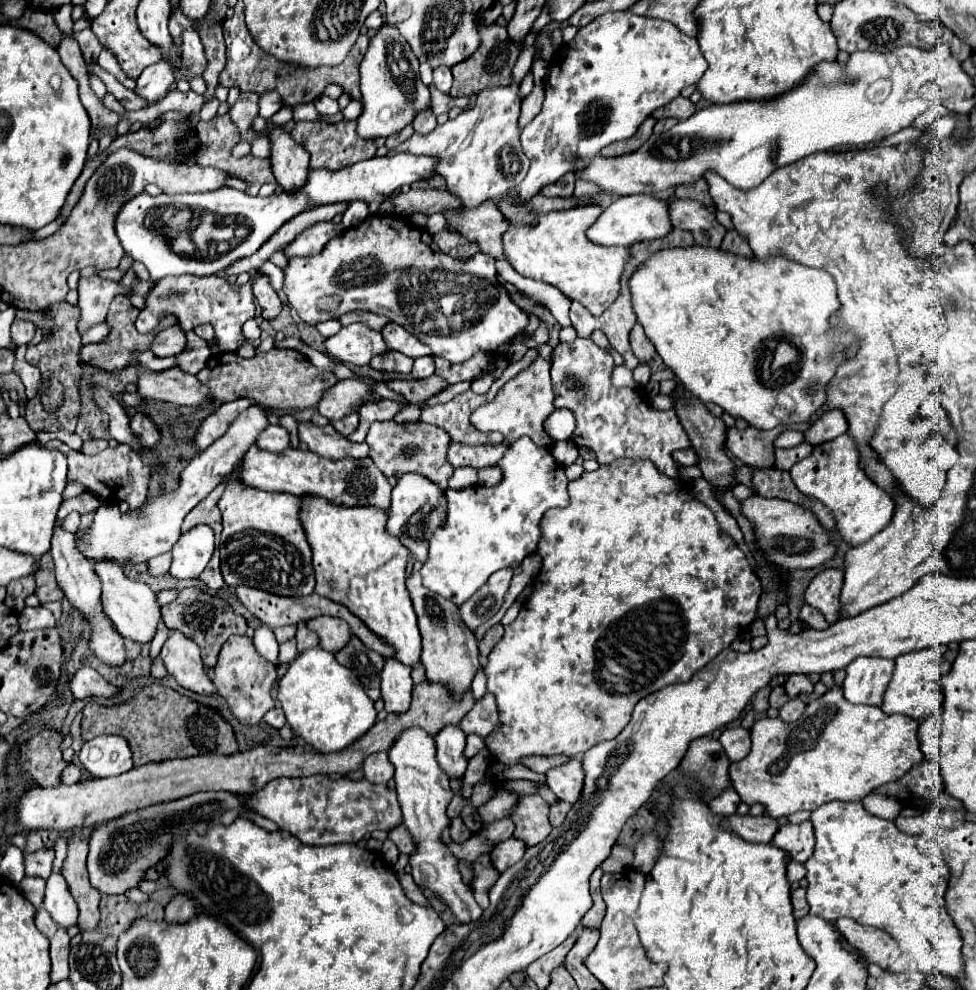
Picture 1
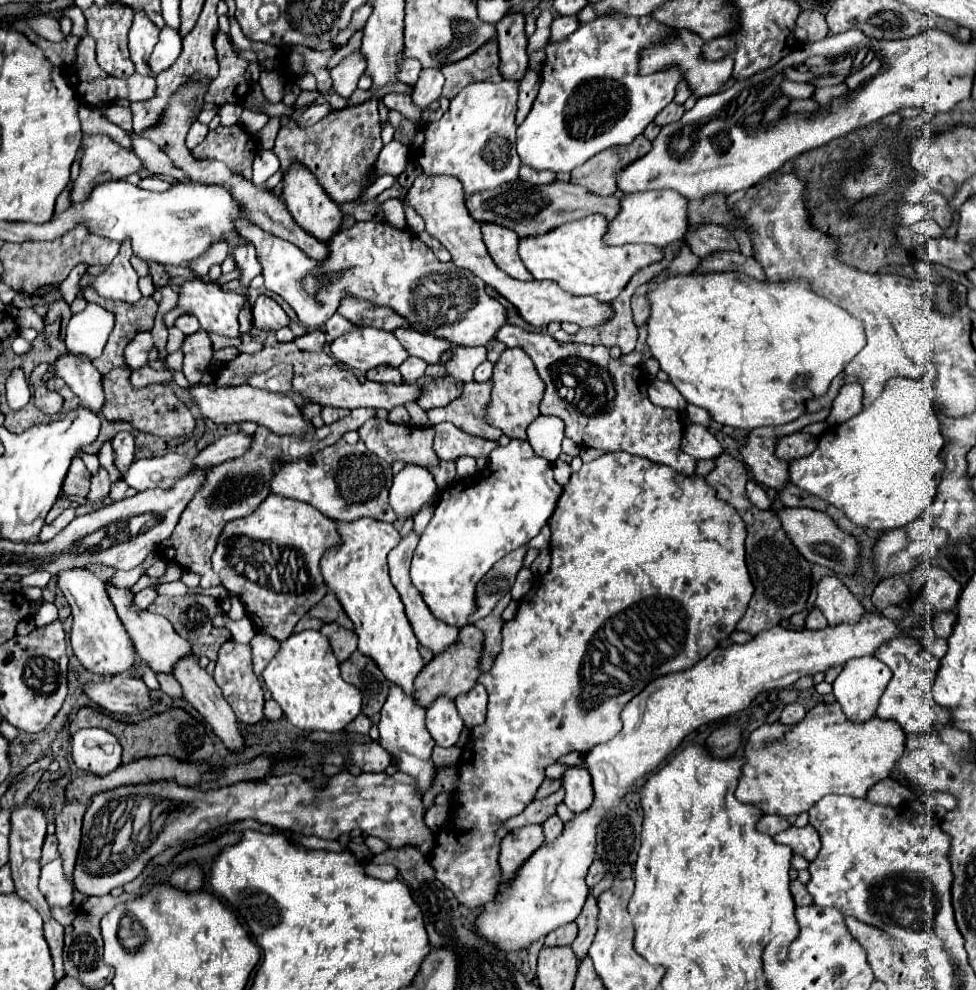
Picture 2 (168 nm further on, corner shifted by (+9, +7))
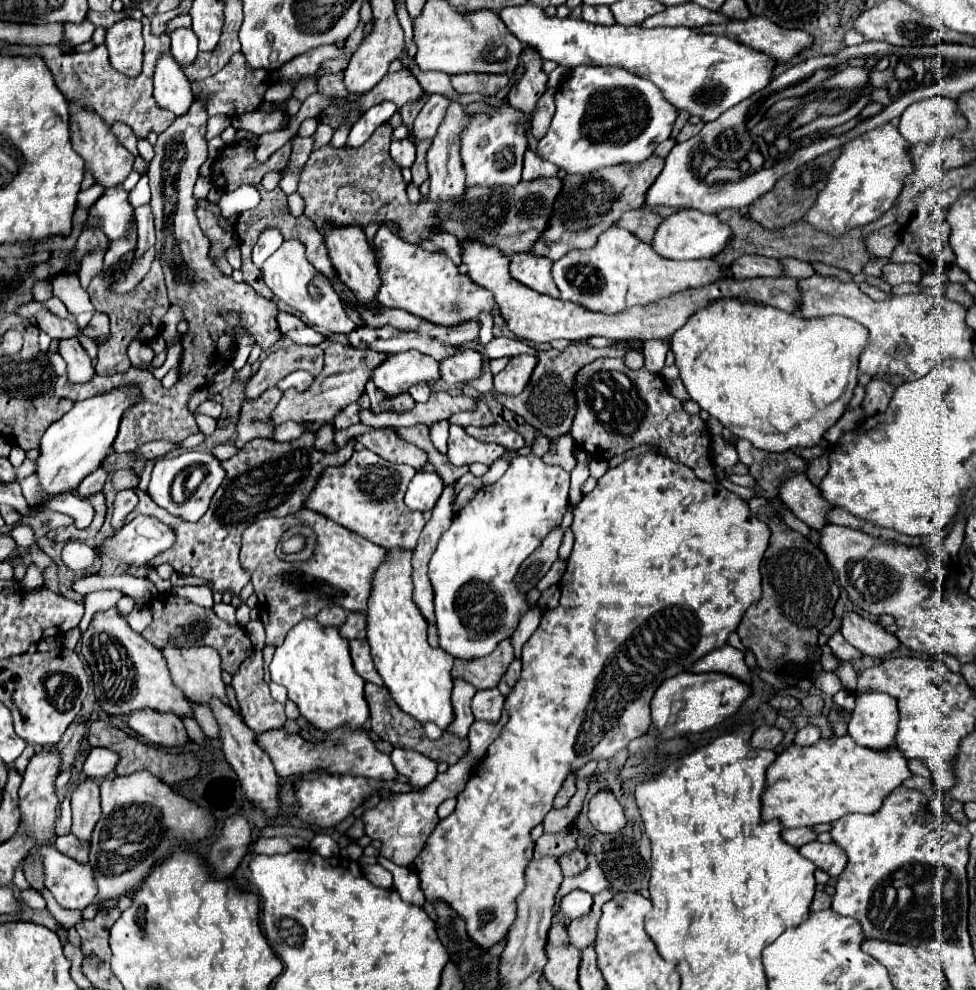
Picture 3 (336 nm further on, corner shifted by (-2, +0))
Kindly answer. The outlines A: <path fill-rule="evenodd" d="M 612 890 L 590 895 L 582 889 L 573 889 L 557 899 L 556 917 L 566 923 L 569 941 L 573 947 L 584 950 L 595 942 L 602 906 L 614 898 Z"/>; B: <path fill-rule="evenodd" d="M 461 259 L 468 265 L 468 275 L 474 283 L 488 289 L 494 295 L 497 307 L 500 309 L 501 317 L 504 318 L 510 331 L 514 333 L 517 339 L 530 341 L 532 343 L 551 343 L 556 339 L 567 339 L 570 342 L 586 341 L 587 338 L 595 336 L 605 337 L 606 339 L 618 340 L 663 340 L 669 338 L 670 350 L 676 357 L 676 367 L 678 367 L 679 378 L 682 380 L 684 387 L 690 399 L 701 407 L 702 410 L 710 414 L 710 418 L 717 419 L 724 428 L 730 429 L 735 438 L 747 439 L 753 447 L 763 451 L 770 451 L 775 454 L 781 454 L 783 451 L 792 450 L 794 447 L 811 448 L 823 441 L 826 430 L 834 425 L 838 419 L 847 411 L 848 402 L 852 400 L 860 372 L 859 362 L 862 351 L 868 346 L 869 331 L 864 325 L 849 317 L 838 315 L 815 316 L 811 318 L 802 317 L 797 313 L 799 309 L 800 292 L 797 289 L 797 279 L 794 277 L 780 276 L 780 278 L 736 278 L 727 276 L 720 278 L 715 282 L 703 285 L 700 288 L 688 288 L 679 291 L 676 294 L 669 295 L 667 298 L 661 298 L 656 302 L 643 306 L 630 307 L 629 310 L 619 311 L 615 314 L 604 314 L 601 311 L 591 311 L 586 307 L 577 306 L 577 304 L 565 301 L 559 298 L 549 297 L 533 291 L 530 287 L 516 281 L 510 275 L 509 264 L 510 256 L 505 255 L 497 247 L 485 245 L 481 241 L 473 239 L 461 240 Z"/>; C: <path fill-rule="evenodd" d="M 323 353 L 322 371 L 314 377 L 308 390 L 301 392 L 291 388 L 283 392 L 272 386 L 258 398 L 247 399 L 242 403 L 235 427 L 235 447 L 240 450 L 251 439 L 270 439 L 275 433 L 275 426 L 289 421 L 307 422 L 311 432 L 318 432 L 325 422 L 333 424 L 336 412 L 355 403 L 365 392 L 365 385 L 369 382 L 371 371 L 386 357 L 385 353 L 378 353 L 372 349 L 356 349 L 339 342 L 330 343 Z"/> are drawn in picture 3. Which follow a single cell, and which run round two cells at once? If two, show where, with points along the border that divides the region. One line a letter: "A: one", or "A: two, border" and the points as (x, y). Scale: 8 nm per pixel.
A: two, border (593, 896), (591, 908), (588, 912), (566, 923)
B: two, border (796, 312), (741, 297), (720, 297), (701, 306), (668, 337)
C: two, border (283, 392), (269, 415), (270, 420), (275, 425)

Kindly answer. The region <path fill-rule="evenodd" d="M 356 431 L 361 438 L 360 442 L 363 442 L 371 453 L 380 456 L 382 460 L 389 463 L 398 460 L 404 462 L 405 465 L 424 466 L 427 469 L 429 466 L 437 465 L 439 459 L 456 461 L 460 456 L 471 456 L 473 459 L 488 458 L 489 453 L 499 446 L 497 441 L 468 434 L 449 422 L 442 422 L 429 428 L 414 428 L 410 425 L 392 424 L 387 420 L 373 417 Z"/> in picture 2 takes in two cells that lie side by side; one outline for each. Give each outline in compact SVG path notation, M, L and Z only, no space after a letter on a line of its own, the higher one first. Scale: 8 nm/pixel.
M373 417L363 423L359 430L356 431L361 438L360 442L363 442L371 453L380 456L386 462L393 463L398 460L404 462L405 465L424 466L427 469L429 469L429 466L439 463L440 458L437 457L433 450L434 427L414 428L410 425L392 424L387 420L379 420L379 418Z
M449 422L434 425L434 431L433 450L440 460L456 461L460 456L488 458L489 453L499 446L497 441L468 434Z

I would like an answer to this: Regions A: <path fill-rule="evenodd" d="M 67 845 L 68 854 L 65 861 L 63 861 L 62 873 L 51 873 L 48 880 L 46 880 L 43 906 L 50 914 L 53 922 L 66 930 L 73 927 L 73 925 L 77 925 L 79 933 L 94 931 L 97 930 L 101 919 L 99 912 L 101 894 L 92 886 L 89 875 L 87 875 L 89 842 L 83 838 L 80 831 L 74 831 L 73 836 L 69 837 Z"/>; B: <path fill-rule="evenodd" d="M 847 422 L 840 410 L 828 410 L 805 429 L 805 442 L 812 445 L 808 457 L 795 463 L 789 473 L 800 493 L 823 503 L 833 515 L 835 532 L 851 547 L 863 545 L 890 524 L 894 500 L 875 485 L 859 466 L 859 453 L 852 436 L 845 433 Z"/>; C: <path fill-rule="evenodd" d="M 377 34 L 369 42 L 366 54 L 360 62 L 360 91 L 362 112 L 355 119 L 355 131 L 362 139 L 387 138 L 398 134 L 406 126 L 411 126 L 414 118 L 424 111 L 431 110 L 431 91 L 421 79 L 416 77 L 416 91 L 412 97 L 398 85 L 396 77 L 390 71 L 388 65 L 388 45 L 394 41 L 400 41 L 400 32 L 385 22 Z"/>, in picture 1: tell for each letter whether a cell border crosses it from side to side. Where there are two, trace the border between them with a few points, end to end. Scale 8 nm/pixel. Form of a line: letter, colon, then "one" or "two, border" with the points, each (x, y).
A: two, border (61, 874), (77, 907), (77, 924)
B: two, border (844, 433), (828, 440), (813, 446)
C: one

